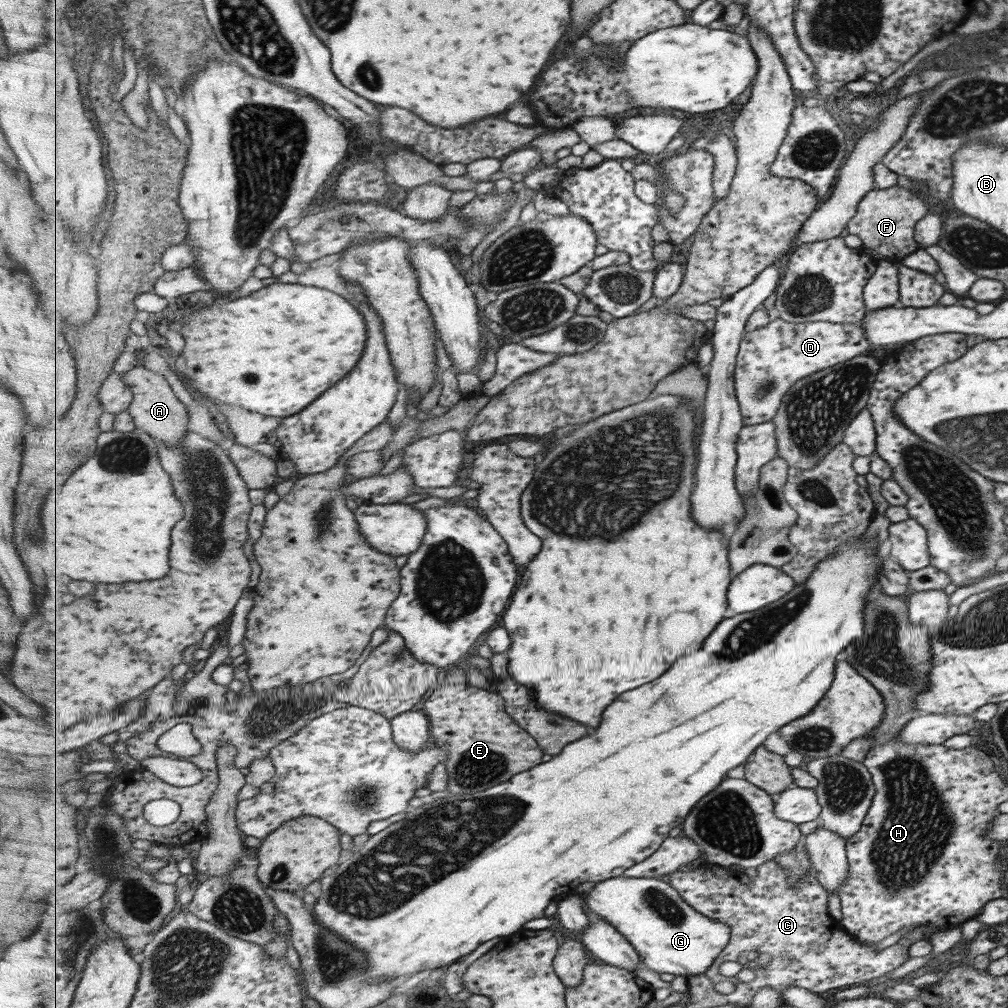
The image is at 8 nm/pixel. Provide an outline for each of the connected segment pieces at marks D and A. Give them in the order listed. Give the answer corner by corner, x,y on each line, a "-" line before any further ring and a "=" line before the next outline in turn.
780,317
764,328
744,334
736,368
736,393
744,424
756,425
773,420
787,391
802,378
846,360
865,355
869,343
859,323
805,322
795,324
=
140,365
123,375
124,382
131,387
134,394
129,413
133,416
136,426
170,447
177,446
189,433
189,410
174,388
171,388
172,384
165,380
165,376
155,374

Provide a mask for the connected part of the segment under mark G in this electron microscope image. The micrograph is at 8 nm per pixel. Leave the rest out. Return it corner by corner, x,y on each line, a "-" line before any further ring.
624,874
616,878
597,883
595,888
587,893
584,898
588,909
595,913
596,916
608,920
623,936
629,939
629,942
637,949
637,952
643,957
644,964
647,968
657,972
667,972
676,976
699,976
703,974
715,961
716,958
724,952
725,947
730,943
731,940
731,927
724,922
719,922
714,918
709,918
708,915
703,914
698,911
696,907
692,907
682,896
682,894
676,890
675,887
663,880
658,880
657,878
627,878

